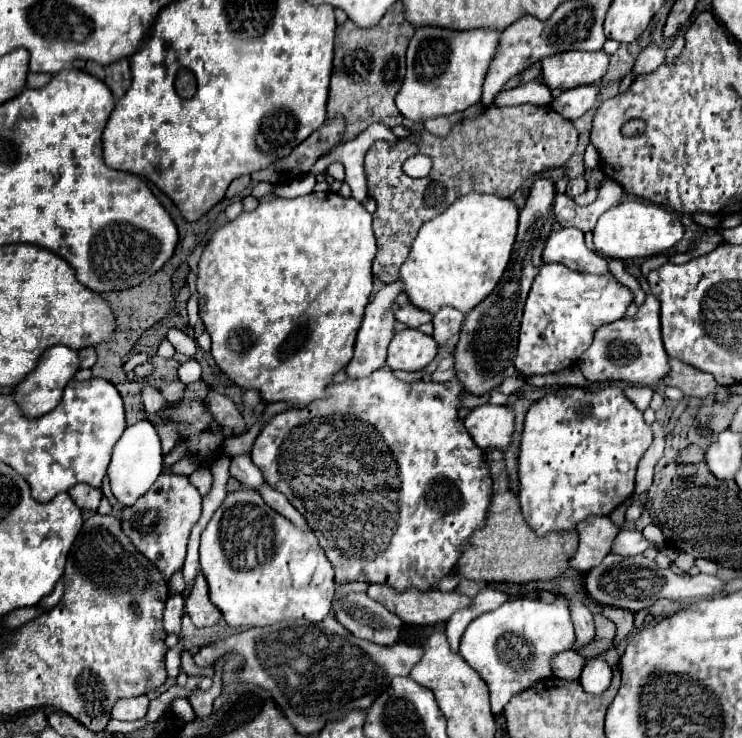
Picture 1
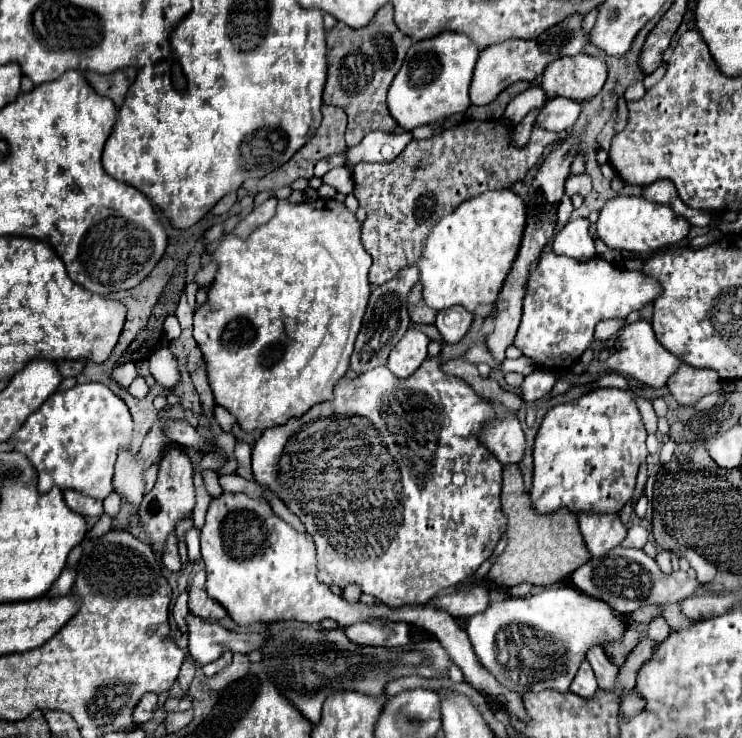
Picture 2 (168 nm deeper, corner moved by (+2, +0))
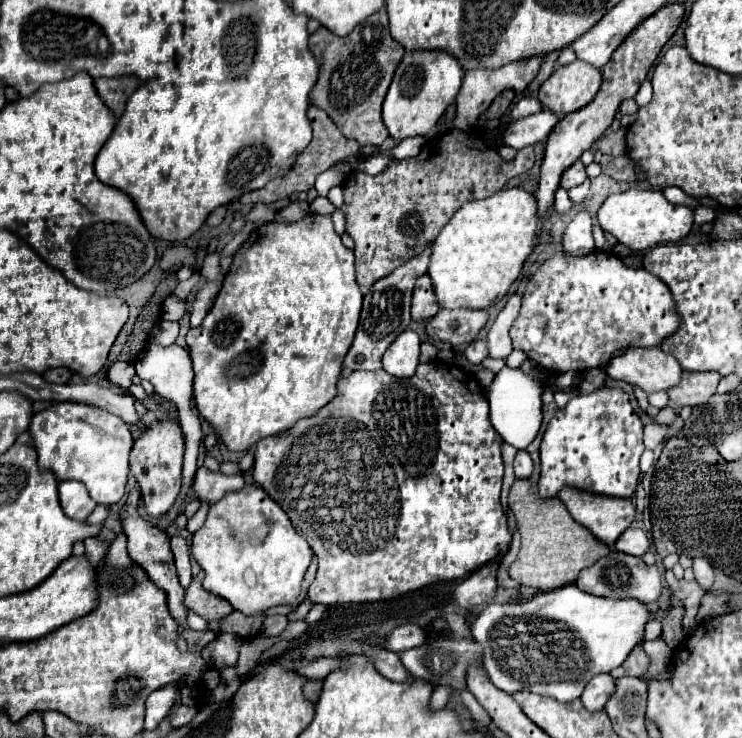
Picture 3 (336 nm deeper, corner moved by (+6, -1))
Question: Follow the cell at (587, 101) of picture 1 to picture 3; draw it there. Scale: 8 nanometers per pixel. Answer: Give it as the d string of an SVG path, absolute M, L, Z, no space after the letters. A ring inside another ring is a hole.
M542 110L534 116L526 116L516 122L510 122L502 134L502 144L522 150L540 140L546 140L552 128L558 124L558 120L560 118L550 110Z

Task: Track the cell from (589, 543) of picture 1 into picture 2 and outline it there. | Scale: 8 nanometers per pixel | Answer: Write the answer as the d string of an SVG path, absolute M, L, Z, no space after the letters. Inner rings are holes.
M580 513L578 523L590 557L604 557L626 537L626 527L618 513Z

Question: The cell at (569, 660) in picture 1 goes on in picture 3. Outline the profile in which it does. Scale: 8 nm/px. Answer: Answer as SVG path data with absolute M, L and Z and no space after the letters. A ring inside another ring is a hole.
M600 674L600 676L594 676L584 694L582 694L582 704L586 706L586 710L590 712L598 712L598 710L604 710L608 698L616 692L616 680L610 676L610 674Z

